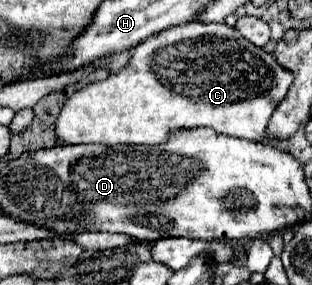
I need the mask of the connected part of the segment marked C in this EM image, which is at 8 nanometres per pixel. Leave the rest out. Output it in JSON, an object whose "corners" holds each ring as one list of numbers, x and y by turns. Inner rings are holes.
{"corners":[[188,22,184,26,166,28,160,36,150,36,136,46,132,62,126,70,110,74,102,82,88,84,76,90,64,104,56,136,60,144,164,144,176,130,190,130,198,126,214,128,222,134,262,140,272,112,284,100,290,84,294,82,292,72,284,70,274,54,270,56,264,48,254,46,240,36,236,28,228,24,200,24]]}

